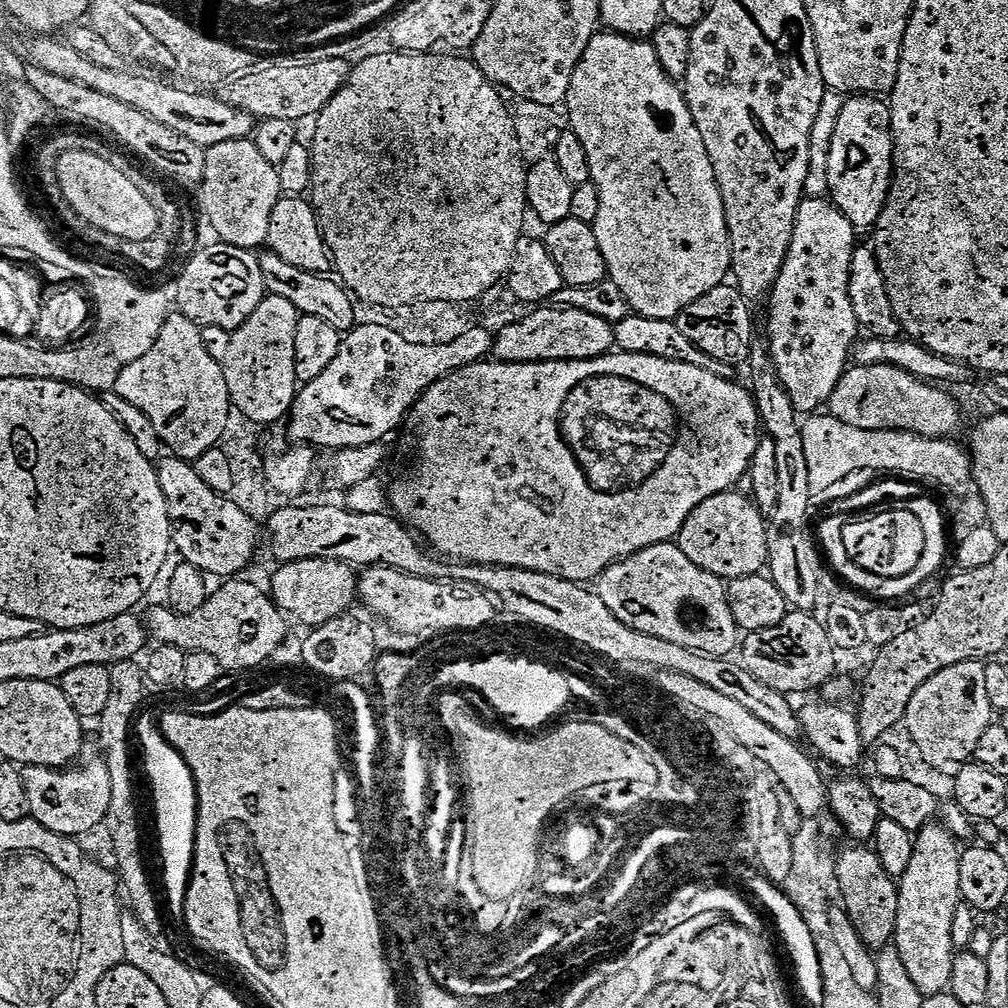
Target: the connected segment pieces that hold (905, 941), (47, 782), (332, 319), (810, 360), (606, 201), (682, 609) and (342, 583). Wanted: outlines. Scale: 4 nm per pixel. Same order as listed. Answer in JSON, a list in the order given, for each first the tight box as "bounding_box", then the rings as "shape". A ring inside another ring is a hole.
[{"bounding_box":[894,822,962,996],"shape":[[[940,822],[927,824],[923,830],[915,833],[914,839],[916,842],[914,858],[910,858],[910,866],[906,874],[898,880],[900,913],[896,919],[894,946],[906,965],[906,974],[910,974],[910,982],[918,986],[921,996],[937,996],[939,992],[949,991],[952,982],[952,967],[956,961],[950,929],[954,927],[954,914],[962,904],[960,898],[961,849],[956,848],[957,837],[953,836]]]},{"bounding_box":[22,758,112,838],"shape":[[[97,758],[75,768],[61,770],[30,764],[22,771],[22,782],[26,782],[26,794],[30,798],[31,819],[37,820],[46,830],[69,838],[81,838],[103,825],[112,793],[110,770],[103,759]]]},{"bounding_box":[260,250,357,334],"shape":[[[271,250],[265,251],[260,256],[260,265],[265,289],[273,296],[286,298],[286,302],[294,305],[301,316],[322,318],[322,322],[334,326],[334,330],[338,330],[341,334],[347,334],[356,327],[357,317],[352,317],[354,297],[339,279],[328,274],[298,270],[298,266],[290,266],[290,262],[278,258],[278,254]]]},{"bounding_box":[766,196,862,414],"shape":[[[809,196],[798,206],[798,214],[796,215],[796,229],[794,230],[794,238],[792,245],[788,251],[786,262],[782,266],[782,270],[778,274],[778,278],[772,287],[772,293],[768,296],[766,307],[768,307],[768,352],[772,355],[771,367],[778,374],[778,378],[782,382],[782,386],[786,390],[786,394],[790,396],[790,402],[794,404],[794,410],[798,414],[816,414],[821,411],[820,408],[831,401],[836,387],[844,373],[850,367],[850,361],[854,356],[854,349],[862,336],[862,327],[858,318],[855,316],[854,305],[850,298],[850,278],[851,278],[851,262],[852,256],[858,247],[858,230],[846,218],[846,214],[842,214],[840,209],[832,203],[831,199],[821,198],[819,196]]]},{"bounding_box":[566,30,732,320],"shape":[[[600,30],[586,46],[584,59],[577,64],[569,86],[567,108],[566,120],[567,123],[568,120],[572,123],[569,124],[570,131],[578,134],[578,142],[582,142],[586,150],[586,158],[590,158],[592,183],[600,188],[600,209],[594,227],[598,246],[602,250],[602,258],[608,267],[607,279],[616,284],[618,290],[622,290],[626,302],[630,302],[635,315],[659,320],[676,320],[694,301],[725,283],[729,279],[732,267],[732,240],[728,237],[728,223],[722,206],[722,194],[714,178],[714,166],[710,166],[710,154],[706,154],[706,142],[702,142],[702,134],[698,134],[698,126],[694,126],[694,118],[688,109],[688,102],[681,85],[671,80],[666,70],[662,70],[658,62],[658,54],[651,42],[620,35],[614,31]]]},{"bounding_box":[598,543,742,658],"shape":[[[679,543],[655,544],[641,552],[635,552],[633,556],[627,556],[625,560],[617,560],[598,577],[598,591],[602,602],[610,606],[612,613],[623,624],[647,636],[674,642],[674,646],[686,646],[686,650],[728,658],[733,655],[732,651],[737,651],[741,643],[742,633],[734,622],[734,614],[730,612],[725,581],[702,570],[702,566],[694,566],[694,562],[690,562],[690,558],[682,554]]]},{"bounding_box":[270,560,358,626],"shape":[[[290,560],[279,565],[280,569],[272,576],[270,595],[280,607],[280,611],[293,621],[301,620],[307,626],[319,626],[337,620],[349,611],[348,607],[358,600],[358,572],[353,565],[343,564],[341,560]]]}]

